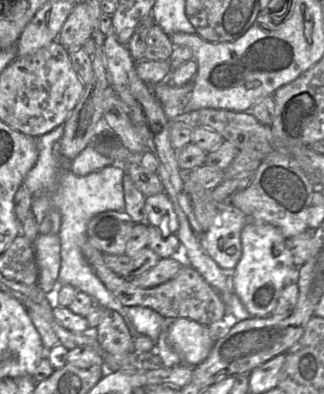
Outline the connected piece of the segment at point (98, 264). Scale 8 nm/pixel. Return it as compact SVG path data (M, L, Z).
M86 239L80 246L83 256L105 287L124 305L150 308L165 319L187 318L208 326L222 319L227 307L218 292L192 266L185 264L175 277L151 288L135 286L130 278L115 274L104 262L104 253Z

